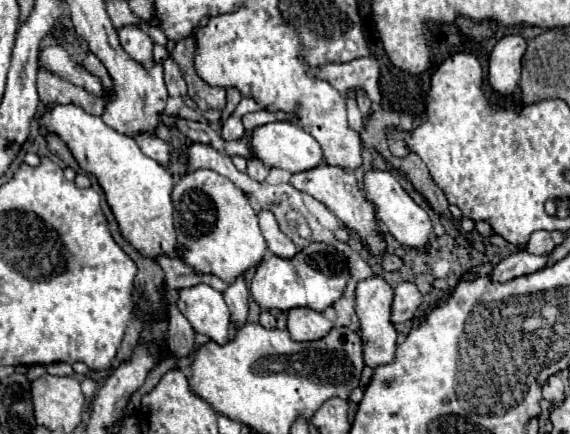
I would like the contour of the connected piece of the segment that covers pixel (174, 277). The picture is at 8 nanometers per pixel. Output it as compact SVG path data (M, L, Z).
M158 254L156 262L160 264L160 268L164 270L164 282L168 288L174 290L182 290L182 288L190 288L194 284L210 284L212 288L216 288L218 292L226 292L228 284L222 282L220 278L212 276L212 274L194 274L186 264L182 264L178 258L166 256L166 254Z

